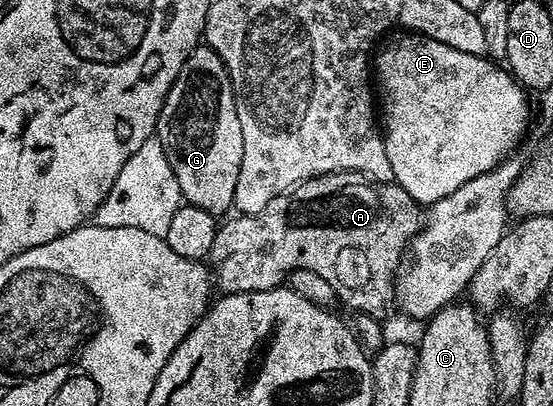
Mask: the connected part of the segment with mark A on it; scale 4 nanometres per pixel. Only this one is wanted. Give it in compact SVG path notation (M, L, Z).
M334 172L311 178L284 194L274 196L274 200L270 200L260 214L235 217L224 220L229 222L219 223L214 244L206 259L217 291L241 294L275 290L293 270L309 270L318 272L318 276L330 284L333 295L339 301L341 298L355 312L376 316L379 310L393 305L398 271L422 225L422 206L395 181L374 182L365 174Z

